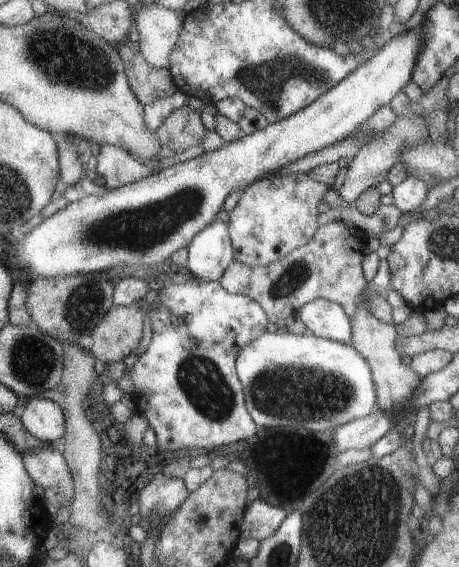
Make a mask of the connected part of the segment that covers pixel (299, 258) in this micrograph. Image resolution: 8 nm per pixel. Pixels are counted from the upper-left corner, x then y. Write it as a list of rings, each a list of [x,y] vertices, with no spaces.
[[[333,221],[318,226],[305,244],[265,266],[247,266],[232,260],[217,282],[229,294],[239,293],[255,300],[268,322],[278,325],[285,318],[294,316],[303,304],[318,297],[337,303],[351,318],[357,310],[359,292],[367,282],[361,268],[365,251],[364,237],[359,230]]]

